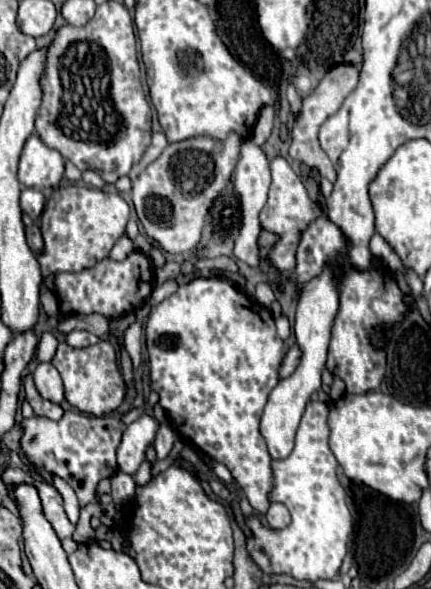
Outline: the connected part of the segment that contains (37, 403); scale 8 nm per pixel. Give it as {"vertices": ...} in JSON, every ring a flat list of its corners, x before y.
{"vertices":[[30,373,24,377,24,391,26,391,26,399,30,401,36,415,44,415,44,417,50,417,50,419,60,419,64,415,64,409,58,403,46,401,46,399,40,397,40,393,34,387]]}

